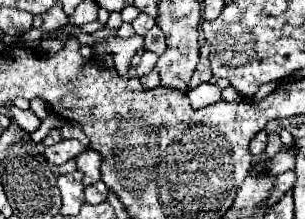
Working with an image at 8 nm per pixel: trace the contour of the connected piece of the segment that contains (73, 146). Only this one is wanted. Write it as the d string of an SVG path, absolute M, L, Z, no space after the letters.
M60 141L52 147L46 147L44 155L52 165L62 165L70 159L74 159L78 153L82 153L86 147L80 141Z

